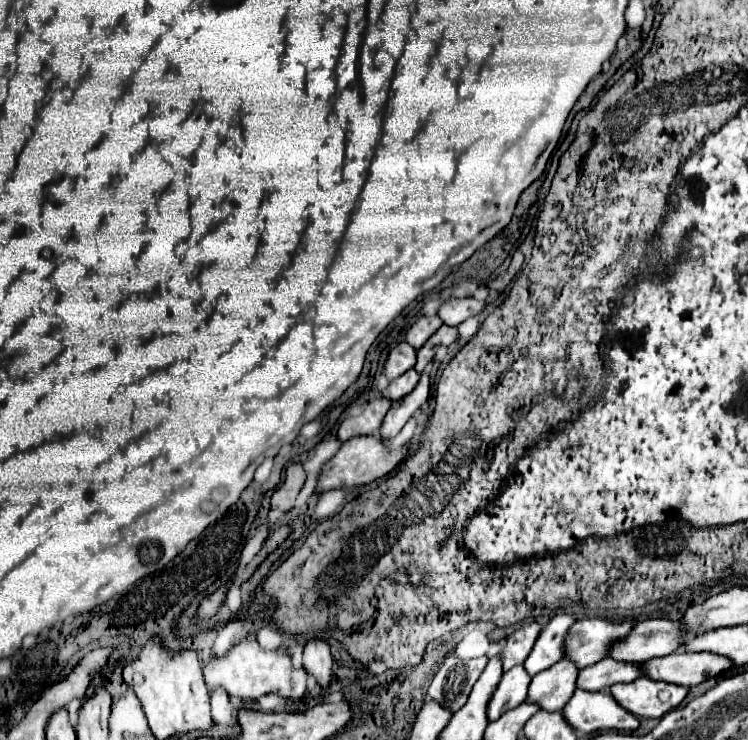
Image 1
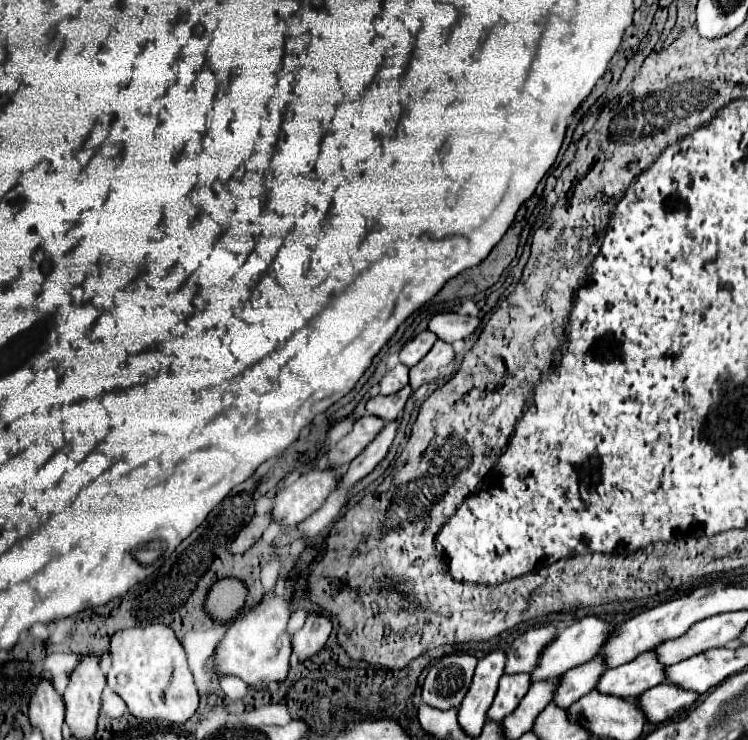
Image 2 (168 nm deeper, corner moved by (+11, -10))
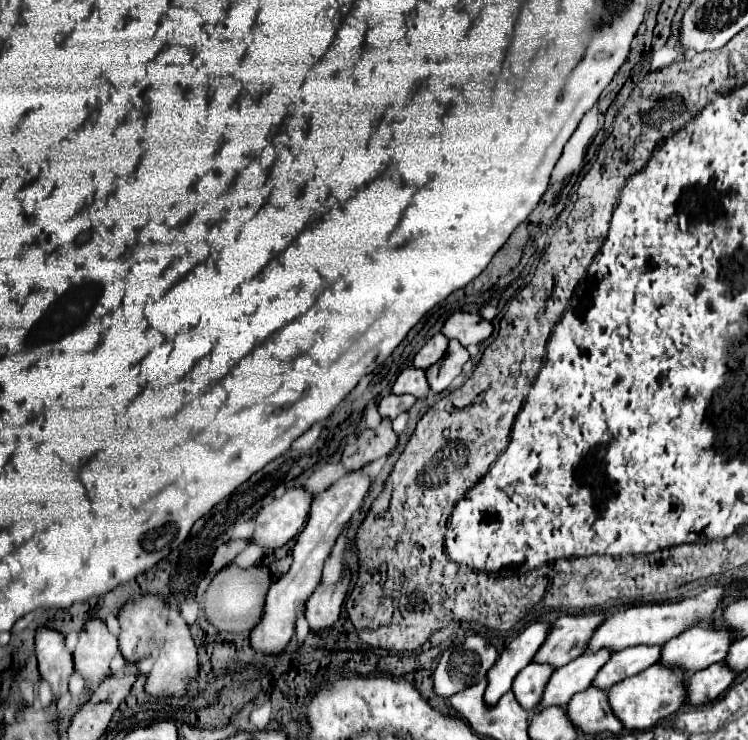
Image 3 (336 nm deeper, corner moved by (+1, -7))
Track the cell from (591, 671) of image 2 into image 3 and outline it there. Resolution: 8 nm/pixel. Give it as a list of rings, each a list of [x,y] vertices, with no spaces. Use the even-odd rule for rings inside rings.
[[[634,645],[622,651],[616,651],[608,659],[608,663],[596,673],[592,687],[608,689],[618,681],[648,669],[658,659],[660,659],[660,647],[654,647],[654,645]]]

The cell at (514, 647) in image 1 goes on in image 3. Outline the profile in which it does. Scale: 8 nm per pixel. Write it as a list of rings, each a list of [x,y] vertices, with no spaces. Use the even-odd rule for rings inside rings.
[[[604,613],[558,617],[548,631],[550,635],[540,645],[540,649],[536,651],[532,661],[546,663],[554,669],[570,663],[584,651],[586,639],[590,639],[590,633],[594,633],[596,625],[604,617],[606,617]]]

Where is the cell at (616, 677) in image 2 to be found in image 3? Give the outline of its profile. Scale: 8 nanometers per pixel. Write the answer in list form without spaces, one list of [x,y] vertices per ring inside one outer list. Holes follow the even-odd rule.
[[[692,627],[662,645],[658,663],[662,667],[674,667],[686,673],[694,673],[722,661],[730,643],[732,641],[728,637],[728,631],[714,627]]]

